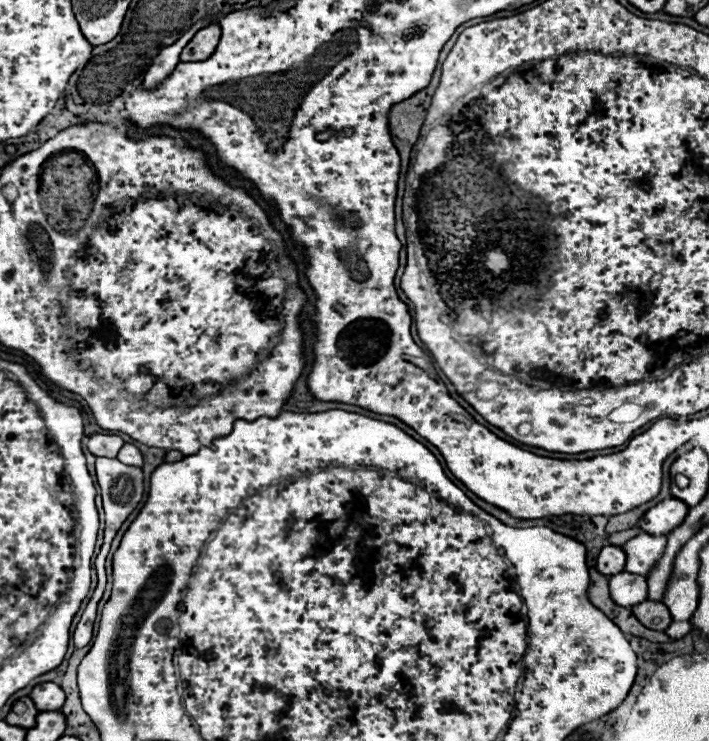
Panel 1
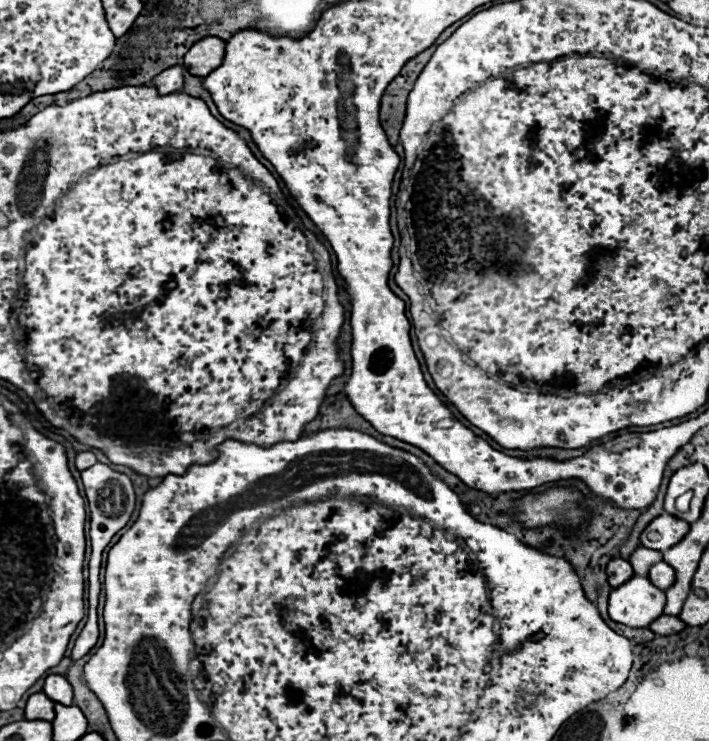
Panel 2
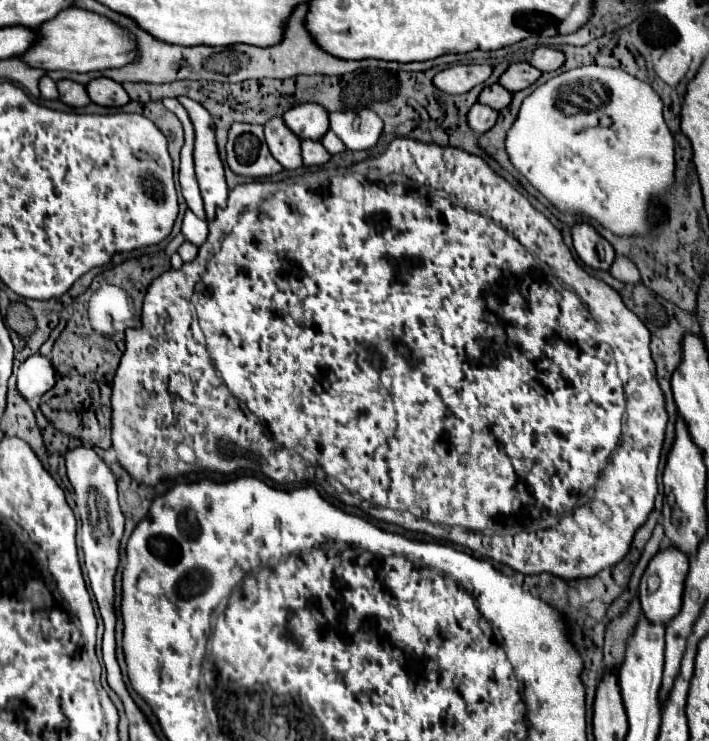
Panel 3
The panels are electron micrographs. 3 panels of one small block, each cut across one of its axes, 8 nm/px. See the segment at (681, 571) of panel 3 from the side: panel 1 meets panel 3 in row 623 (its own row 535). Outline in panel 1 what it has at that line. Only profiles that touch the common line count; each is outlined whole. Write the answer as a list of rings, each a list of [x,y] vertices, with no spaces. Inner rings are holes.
[[[666,498],[640,518],[640,528],[652,536],[668,536],[684,522],[688,506],[676,498]]]

